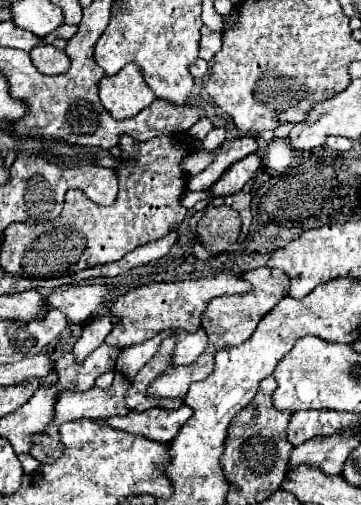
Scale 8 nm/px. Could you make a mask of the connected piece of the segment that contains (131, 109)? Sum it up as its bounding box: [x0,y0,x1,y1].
[99,64,155,118]

